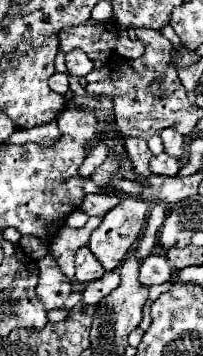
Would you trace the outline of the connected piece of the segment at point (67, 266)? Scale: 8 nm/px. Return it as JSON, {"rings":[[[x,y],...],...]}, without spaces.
{"rings":[[[92,216],[88,218],[86,226],[80,230],[74,228],[60,228],[56,234],[56,240],[52,242],[52,256],[56,256],[56,262],[60,264],[62,272],[68,276],[68,280],[74,282],[74,254],[80,246],[88,244],[88,238],[94,228],[98,228],[102,222],[102,216]]]}

